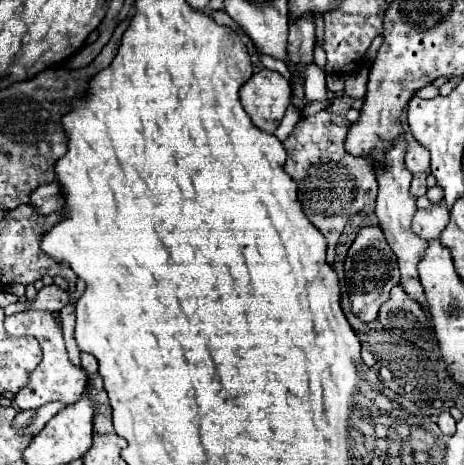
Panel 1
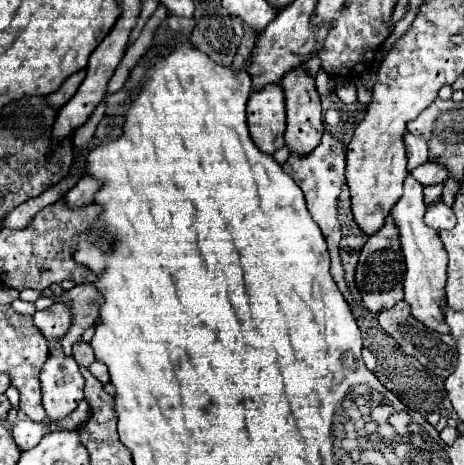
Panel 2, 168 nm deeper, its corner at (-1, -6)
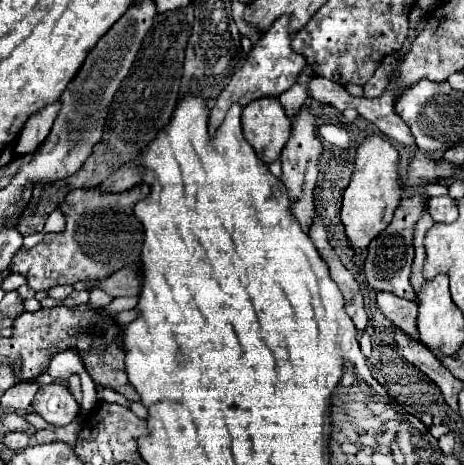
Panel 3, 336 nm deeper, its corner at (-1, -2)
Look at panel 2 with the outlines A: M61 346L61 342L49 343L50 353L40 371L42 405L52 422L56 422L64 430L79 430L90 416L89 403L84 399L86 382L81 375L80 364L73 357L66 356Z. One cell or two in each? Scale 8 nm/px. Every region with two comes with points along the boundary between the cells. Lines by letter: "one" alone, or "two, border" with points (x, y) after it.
A: two, border (83, 397), (70, 413), (56, 422)

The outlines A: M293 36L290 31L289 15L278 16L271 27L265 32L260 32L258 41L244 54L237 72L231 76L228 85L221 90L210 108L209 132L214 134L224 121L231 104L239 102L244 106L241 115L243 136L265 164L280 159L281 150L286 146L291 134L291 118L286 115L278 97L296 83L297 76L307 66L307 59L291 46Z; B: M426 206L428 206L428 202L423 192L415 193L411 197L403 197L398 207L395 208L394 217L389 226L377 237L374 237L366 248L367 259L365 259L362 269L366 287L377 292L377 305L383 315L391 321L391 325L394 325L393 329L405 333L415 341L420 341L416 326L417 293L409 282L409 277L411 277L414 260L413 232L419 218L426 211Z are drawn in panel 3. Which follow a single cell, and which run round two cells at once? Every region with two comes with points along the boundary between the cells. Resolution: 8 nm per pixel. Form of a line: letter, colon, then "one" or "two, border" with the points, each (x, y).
A: two, border (277, 98), (272, 95), (261, 96), (251, 100), (244, 106)
B: two, border (377, 292), (382, 290), (409, 300), (415, 300)

